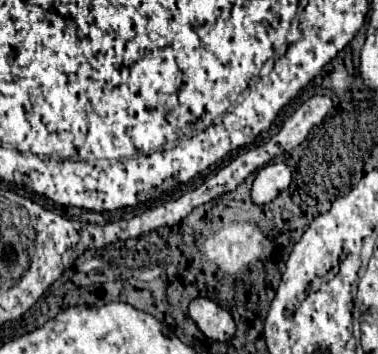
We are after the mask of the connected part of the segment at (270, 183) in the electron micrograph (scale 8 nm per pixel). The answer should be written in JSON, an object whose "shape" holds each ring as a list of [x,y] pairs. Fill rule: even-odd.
{"shape":[[[283,162],[267,164],[267,166],[259,168],[259,172],[253,180],[251,198],[255,204],[267,204],[289,184],[291,184],[291,170]]]}

